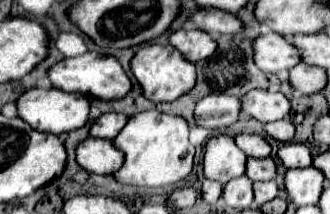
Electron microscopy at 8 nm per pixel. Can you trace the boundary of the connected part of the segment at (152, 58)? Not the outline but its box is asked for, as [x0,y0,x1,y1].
[130,45,194,103]

